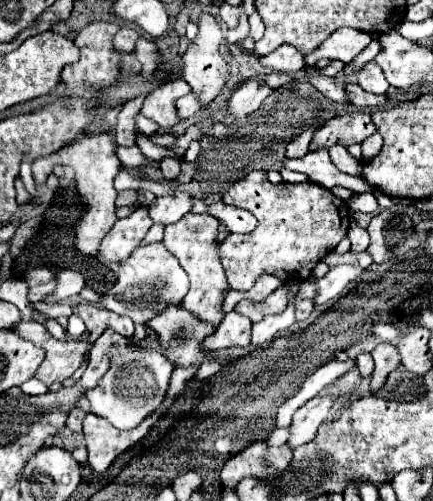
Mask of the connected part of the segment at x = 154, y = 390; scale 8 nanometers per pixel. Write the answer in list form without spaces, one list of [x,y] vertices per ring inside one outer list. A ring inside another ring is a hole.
[[[145,345],[115,347],[111,369],[99,381],[99,387],[87,391],[91,413],[107,419],[111,425],[123,431],[137,427],[145,417],[155,413],[157,407],[163,403],[173,369],[175,365],[171,365],[155,347],[149,347],[149,345],[147,347]]]

